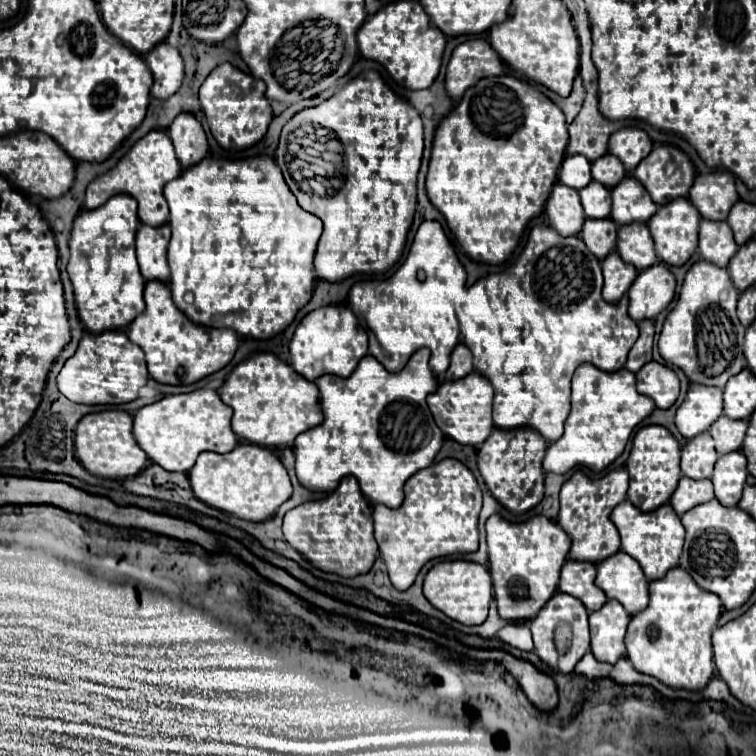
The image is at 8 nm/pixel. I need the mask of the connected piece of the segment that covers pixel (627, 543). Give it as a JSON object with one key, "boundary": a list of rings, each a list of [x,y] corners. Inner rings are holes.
{"boundary":[[[623,501],[617,505],[611,513],[611,521],[619,529],[621,535],[621,551],[631,555],[643,569],[645,577],[649,581],[665,577],[665,573],[679,563],[679,555],[683,549],[683,537],[685,529],[681,525],[681,519],[673,511],[671,505],[661,505],[659,509],[651,513],[643,513],[637,507],[633,507],[629,501]]]}

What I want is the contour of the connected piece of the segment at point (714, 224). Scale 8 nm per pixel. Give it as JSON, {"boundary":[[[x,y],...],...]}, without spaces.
{"boundary":[[[701,221],[699,229],[699,255],[717,265],[727,267],[729,259],[737,253],[737,243],[733,241],[733,231],[725,221]]]}

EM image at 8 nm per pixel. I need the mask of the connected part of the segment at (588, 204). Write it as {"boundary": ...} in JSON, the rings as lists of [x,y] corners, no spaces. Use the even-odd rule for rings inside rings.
{"boundary":[[[591,181],[585,189],[579,191],[583,211],[589,219],[607,219],[611,213],[611,201],[609,201],[609,189],[605,185]]]}

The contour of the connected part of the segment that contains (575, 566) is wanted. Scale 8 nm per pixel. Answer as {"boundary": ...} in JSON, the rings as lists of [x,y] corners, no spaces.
{"boundary":[[[567,561],[561,569],[559,589],[583,601],[589,613],[601,609],[607,601],[605,593],[595,585],[595,565],[581,561]]]}

